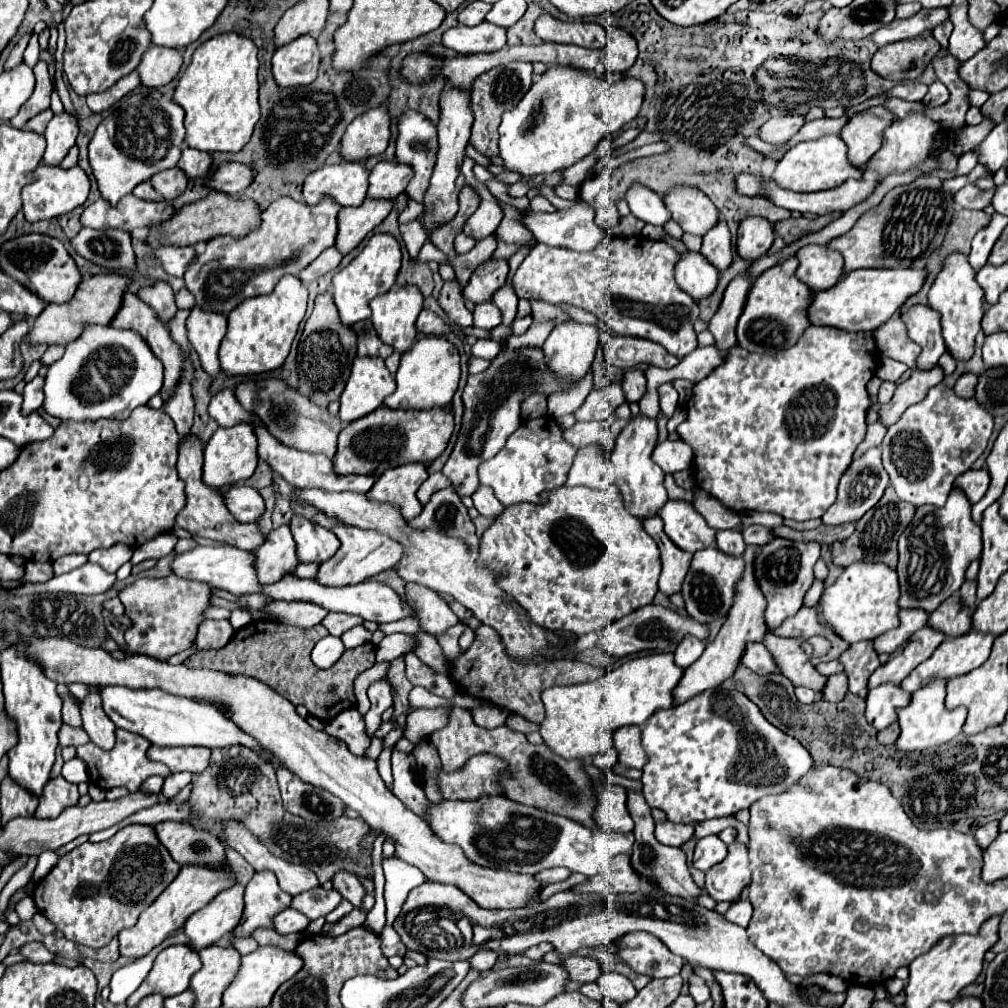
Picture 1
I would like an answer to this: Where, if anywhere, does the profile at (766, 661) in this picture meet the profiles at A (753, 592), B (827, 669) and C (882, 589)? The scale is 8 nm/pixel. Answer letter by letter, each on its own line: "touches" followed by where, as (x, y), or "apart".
A: touches (745, 649)
B: apart
C: apart

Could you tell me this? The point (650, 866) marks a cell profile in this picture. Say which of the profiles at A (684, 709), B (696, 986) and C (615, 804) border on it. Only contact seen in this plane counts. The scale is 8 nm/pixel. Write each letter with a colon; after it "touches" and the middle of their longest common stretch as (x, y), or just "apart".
A: touches (646, 801)
B: apart
C: touches (628, 811)

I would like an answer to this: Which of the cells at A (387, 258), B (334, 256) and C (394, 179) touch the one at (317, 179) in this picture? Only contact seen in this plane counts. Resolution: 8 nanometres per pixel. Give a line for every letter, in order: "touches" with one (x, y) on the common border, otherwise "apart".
A: apart
B: apart
C: touches (367, 183)

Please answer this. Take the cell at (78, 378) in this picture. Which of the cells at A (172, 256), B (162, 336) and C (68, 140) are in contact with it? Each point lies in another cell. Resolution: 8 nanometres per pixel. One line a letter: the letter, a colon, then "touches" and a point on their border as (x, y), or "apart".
A: apart
B: touches (149, 349)
C: apart

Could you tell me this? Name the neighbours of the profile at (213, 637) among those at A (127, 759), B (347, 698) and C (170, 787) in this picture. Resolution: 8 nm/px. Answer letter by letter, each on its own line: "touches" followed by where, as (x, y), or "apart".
A: apart
B: touches (220, 647)
C: apart

